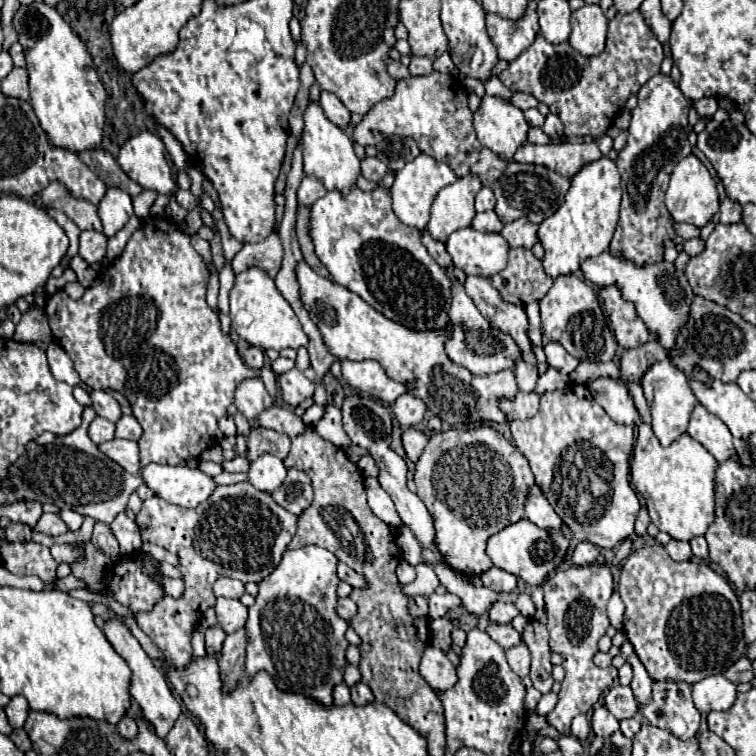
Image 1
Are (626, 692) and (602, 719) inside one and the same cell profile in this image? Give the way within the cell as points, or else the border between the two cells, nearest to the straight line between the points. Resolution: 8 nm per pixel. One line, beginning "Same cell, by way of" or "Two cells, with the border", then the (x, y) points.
Two cells, with the border (602, 701), (608, 708), (608, 711), (619, 722)

